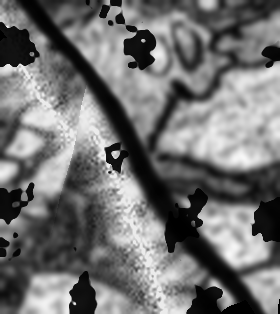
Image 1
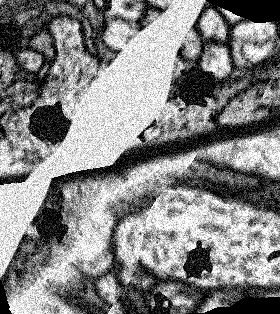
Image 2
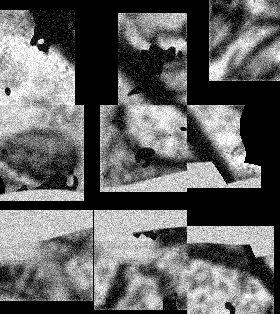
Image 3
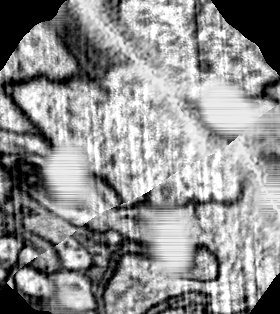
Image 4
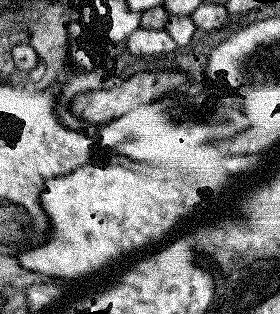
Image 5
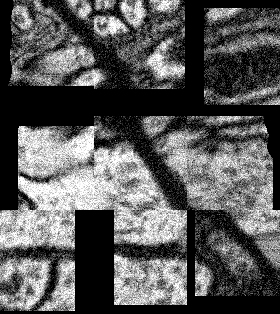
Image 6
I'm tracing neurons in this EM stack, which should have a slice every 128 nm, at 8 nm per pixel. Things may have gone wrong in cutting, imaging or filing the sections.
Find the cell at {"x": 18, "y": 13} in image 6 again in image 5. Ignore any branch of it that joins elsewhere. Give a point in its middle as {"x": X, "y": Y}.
{"x": 24, "y": 57}

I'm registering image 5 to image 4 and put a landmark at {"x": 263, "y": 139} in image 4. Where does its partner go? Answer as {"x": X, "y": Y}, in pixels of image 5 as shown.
{"x": 68, "y": 260}

